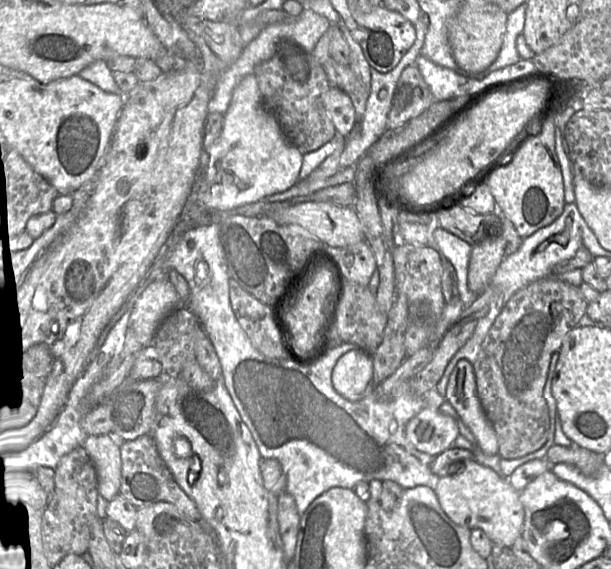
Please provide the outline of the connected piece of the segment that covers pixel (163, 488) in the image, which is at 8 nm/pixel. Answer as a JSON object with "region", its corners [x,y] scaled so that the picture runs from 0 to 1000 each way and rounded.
{"region":[[[244,764],[198,779],[200,835],[195,866],[224,893],[257,882],[280,884],[314,914],[331,912],[319,882],[296,859],[260,800],[255,780]]]}

